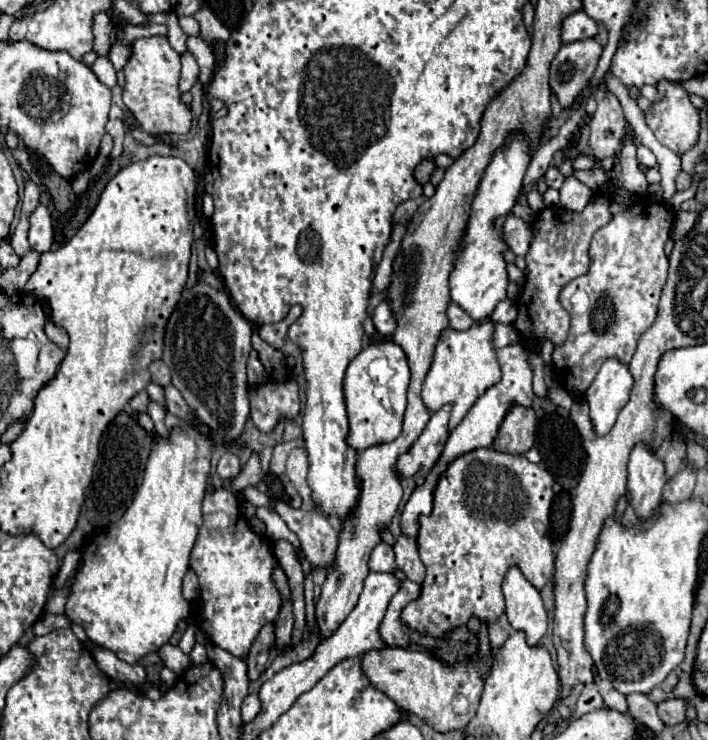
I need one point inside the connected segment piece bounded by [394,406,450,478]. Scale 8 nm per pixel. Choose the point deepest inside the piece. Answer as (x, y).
(423, 454)

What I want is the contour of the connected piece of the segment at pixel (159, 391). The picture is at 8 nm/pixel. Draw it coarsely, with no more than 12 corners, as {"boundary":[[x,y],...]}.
{"boundary":[[150,382],[146,392],[156,404],[166,408],[164,388]]}

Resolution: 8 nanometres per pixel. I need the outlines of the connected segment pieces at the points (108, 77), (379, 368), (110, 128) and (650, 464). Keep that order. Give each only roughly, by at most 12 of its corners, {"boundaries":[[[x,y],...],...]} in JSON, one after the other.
{"boundaries":[[[98,58],[90,70],[108,88],[116,86],[116,70],[110,60]],[[398,344],[348,366],[346,442],[364,452],[402,432],[410,370]],[[110,118],[106,132],[114,138],[110,160],[122,154],[124,122]],[[638,444],[628,464],[630,506],[640,520],[660,506],[664,464]]]}

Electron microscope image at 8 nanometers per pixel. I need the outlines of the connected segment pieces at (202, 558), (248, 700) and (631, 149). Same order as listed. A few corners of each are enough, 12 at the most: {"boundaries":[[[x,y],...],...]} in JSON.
{"boundaries":[[[222,488],[190,558],[200,630],[242,658],[284,600],[272,544]],[[256,694],[242,702],[242,722],[252,722],[262,708]],[[636,144],[620,150],[620,162],[612,168],[612,182],[630,192],[648,188],[638,168]]]}

